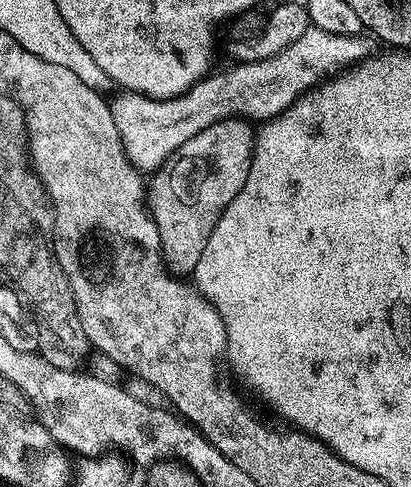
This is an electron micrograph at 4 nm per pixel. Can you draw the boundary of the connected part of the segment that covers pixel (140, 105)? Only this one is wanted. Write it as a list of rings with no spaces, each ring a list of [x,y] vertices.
[[[311,26],[304,35],[296,38],[292,46],[280,50],[272,58],[263,60],[247,60],[237,62],[231,68],[226,68],[223,72],[211,71],[200,82],[196,82],[186,92],[181,92],[179,96],[169,96],[167,100],[157,100],[155,96],[142,96],[138,92],[125,91],[122,100],[113,101],[112,107],[116,118],[116,130],[120,130],[120,140],[124,142],[124,148],[128,158],[137,166],[139,172],[143,174],[153,174],[161,168],[162,164],[188,138],[196,138],[200,130],[208,130],[221,120],[233,120],[235,118],[245,118],[251,122],[265,122],[279,116],[284,110],[288,110],[297,103],[302,96],[314,92],[323,82],[337,77],[343,70],[365,61],[370,55],[369,39],[362,40],[357,36],[329,36],[324,30]]]

